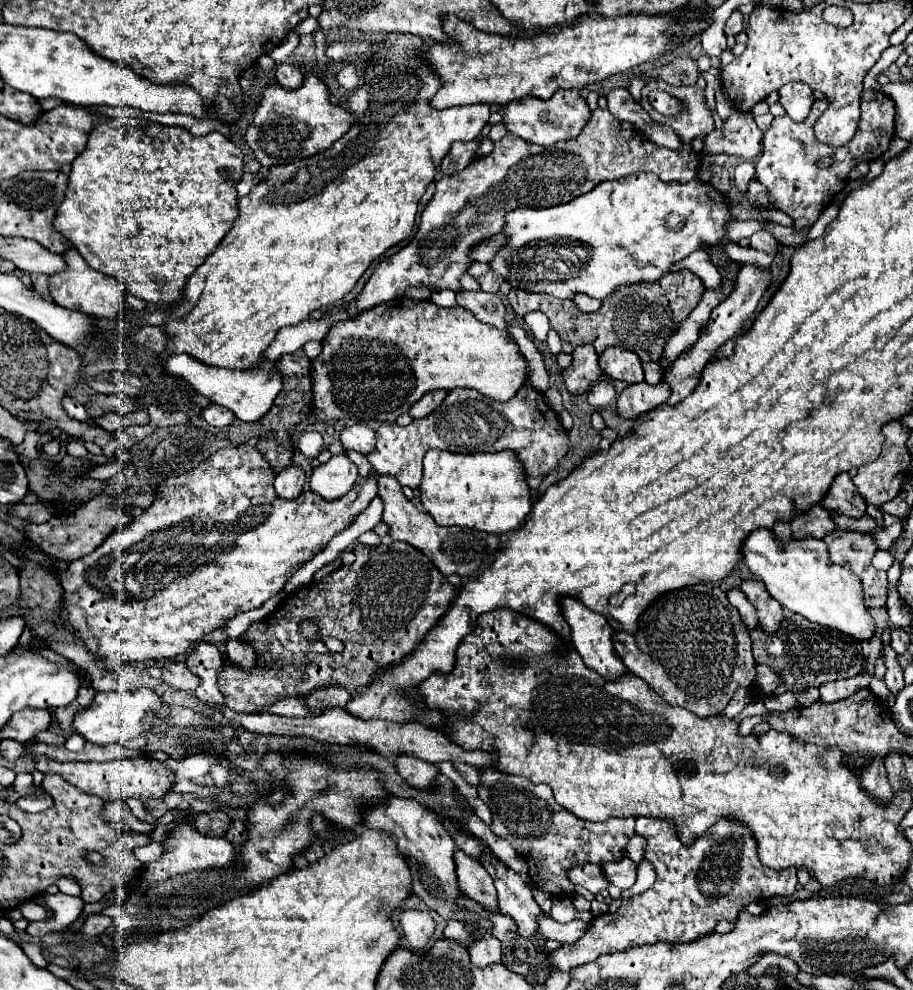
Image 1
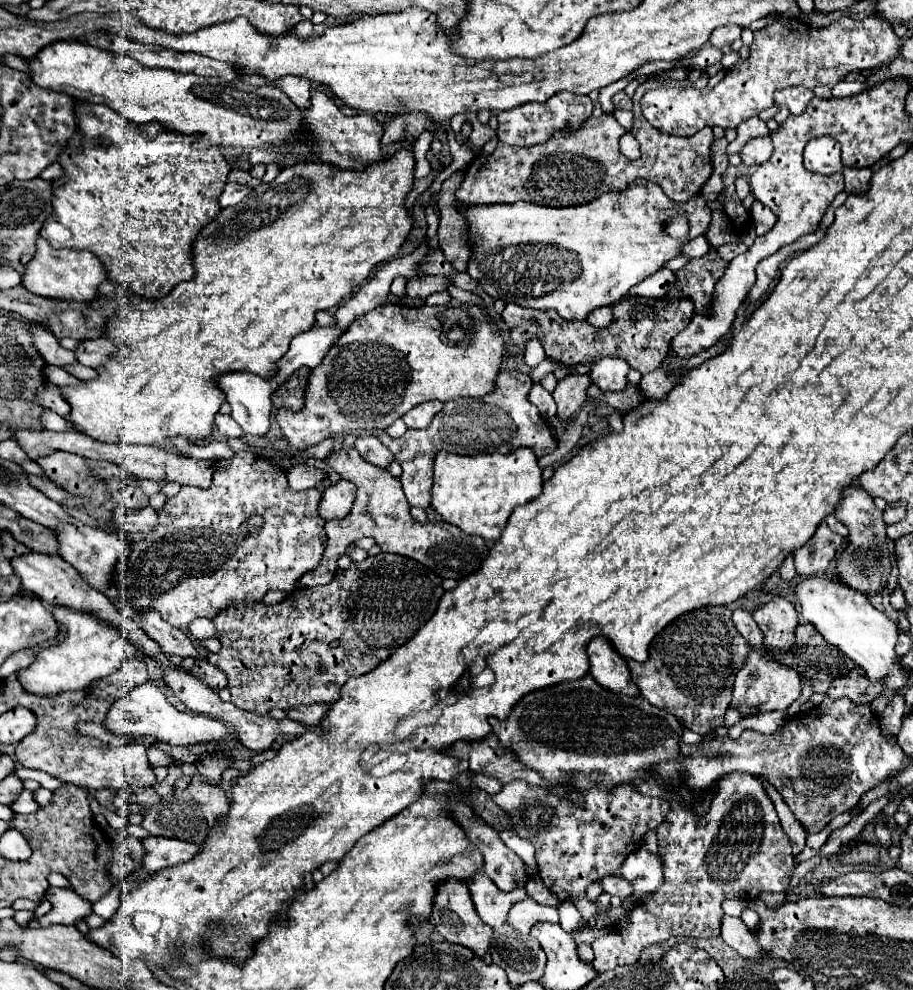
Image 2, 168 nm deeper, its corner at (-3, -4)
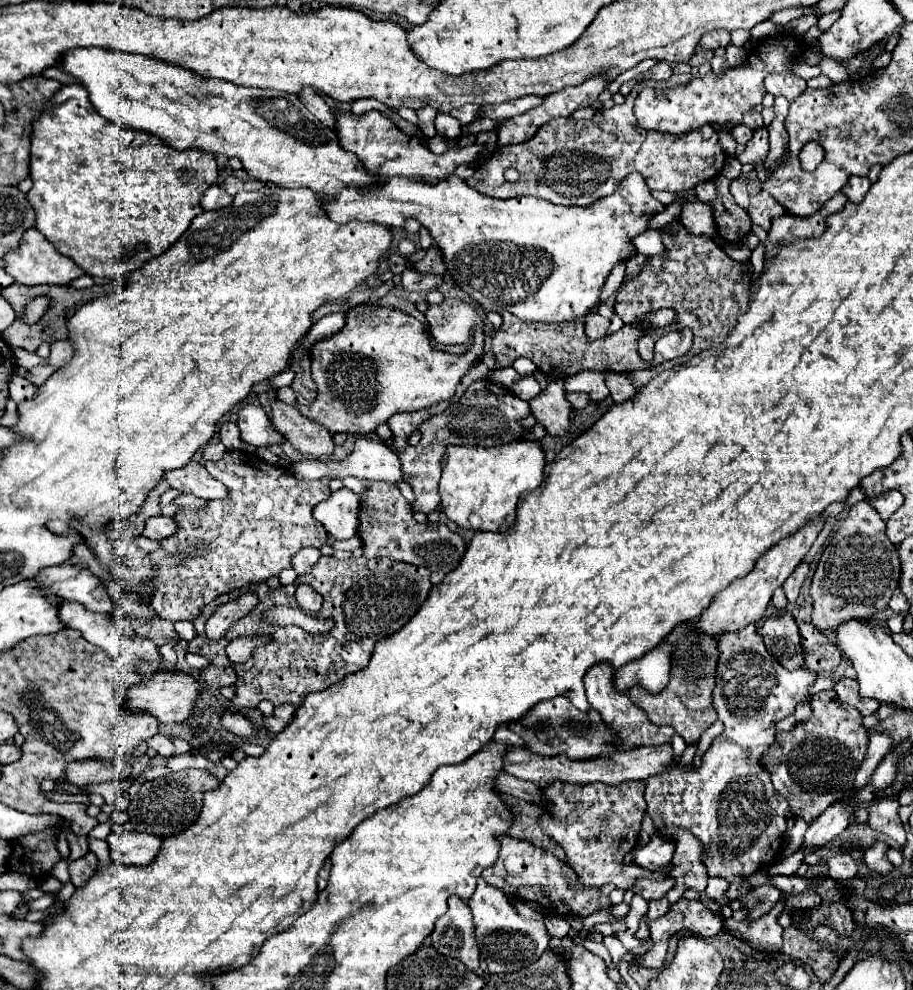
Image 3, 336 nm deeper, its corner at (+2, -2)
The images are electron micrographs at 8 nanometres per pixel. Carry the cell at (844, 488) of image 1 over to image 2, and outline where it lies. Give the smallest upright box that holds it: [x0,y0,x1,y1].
[835,487,891,597]

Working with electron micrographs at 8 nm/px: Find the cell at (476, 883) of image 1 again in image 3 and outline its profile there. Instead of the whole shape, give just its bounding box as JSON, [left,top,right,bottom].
[468,879,550,973]

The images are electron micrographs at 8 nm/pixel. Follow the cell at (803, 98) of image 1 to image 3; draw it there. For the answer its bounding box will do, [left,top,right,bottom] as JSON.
[766,73,806,101]

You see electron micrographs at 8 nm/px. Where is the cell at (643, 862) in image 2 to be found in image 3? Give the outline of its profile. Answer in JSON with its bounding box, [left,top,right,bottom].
[634,835,674,871]

